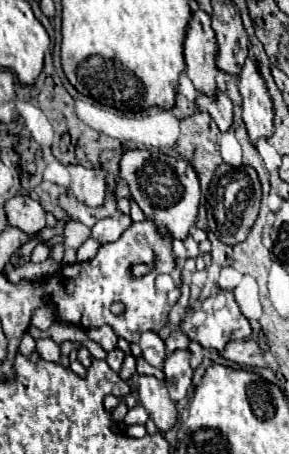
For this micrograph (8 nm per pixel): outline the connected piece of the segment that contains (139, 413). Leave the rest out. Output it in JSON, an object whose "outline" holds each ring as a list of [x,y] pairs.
{"outline":[[[135,405],[133,409],[129,409],[129,413],[127,413],[127,417],[125,417],[125,425],[137,425],[137,423],[145,423],[149,419],[149,415],[147,415],[147,411],[143,409],[143,405]]]}

